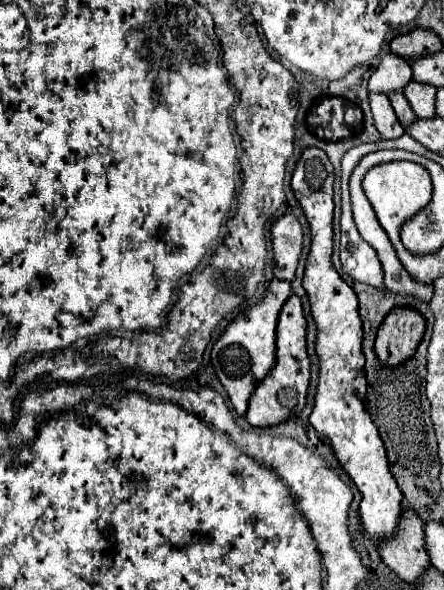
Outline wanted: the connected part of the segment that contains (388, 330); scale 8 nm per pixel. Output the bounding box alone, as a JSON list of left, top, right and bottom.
[376,307,426,365]

